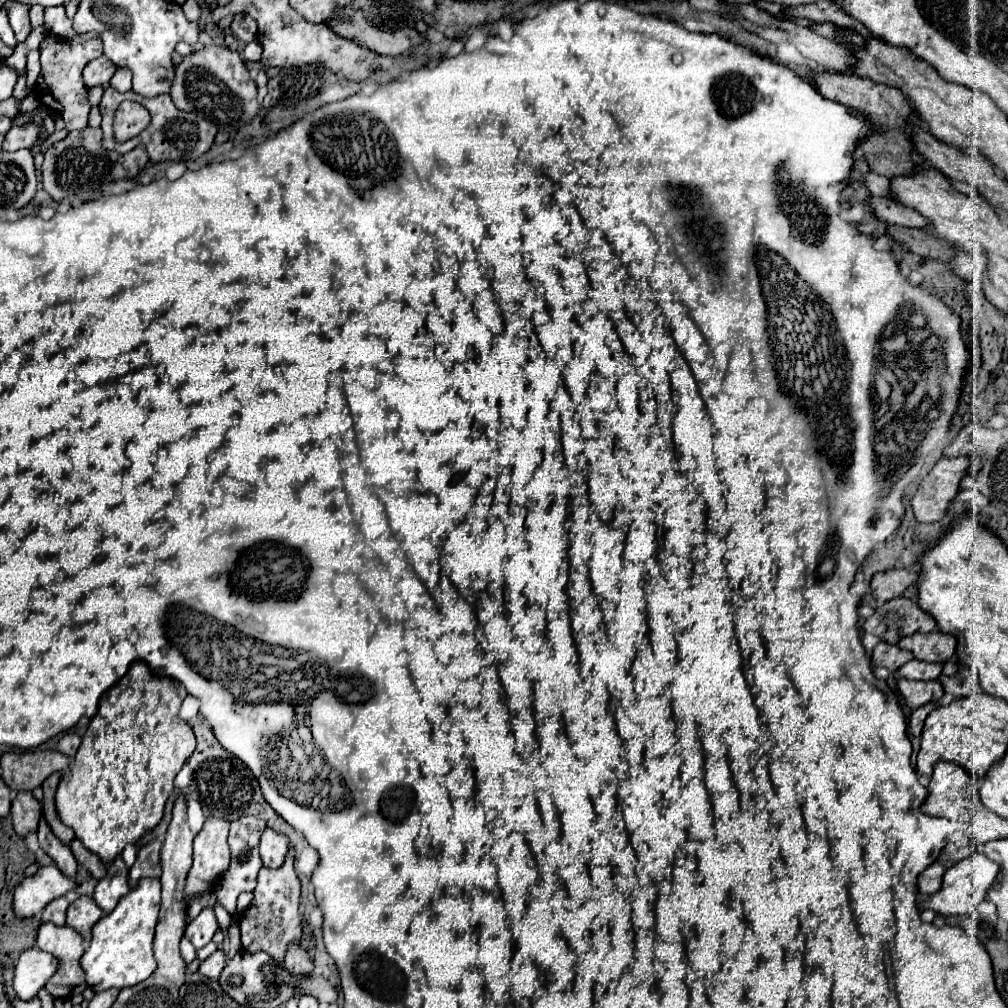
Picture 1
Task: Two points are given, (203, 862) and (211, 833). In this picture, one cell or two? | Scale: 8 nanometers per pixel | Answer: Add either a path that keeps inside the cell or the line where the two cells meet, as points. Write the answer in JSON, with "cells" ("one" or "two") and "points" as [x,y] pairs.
{"cells":"one","points":[[209,848]]}

